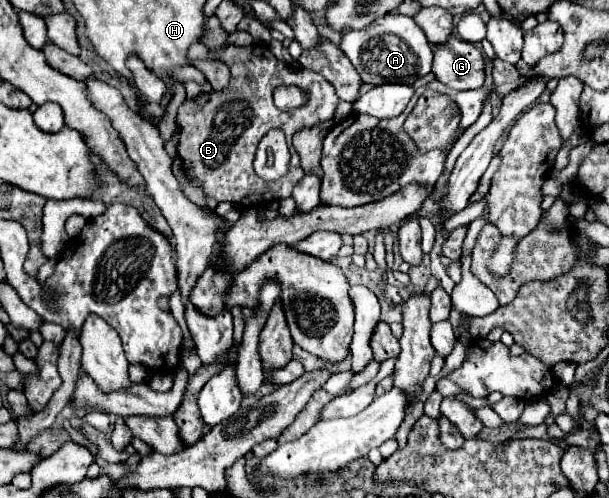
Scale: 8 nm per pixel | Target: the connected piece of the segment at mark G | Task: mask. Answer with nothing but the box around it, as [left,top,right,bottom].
[433,36,483,90]

